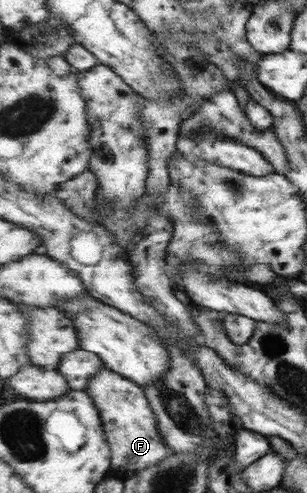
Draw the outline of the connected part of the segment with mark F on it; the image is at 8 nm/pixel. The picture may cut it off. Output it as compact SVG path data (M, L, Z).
M102 369L88 383L86 391L92 396L95 406L100 410L106 439L111 444L113 455L111 468L119 474L128 476L140 473L142 470L167 461L172 454L175 454L173 449L167 446L164 437L160 436L159 417L152 409L145 389L138 383L126 379L110 369Z

